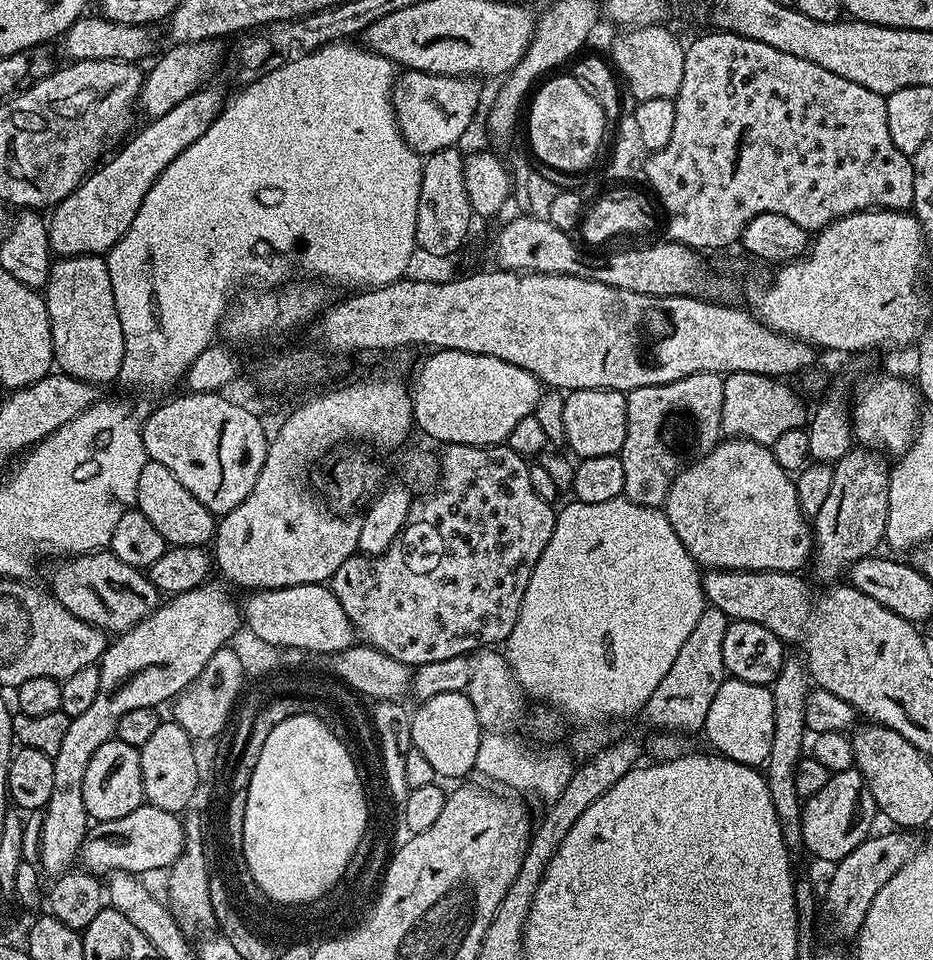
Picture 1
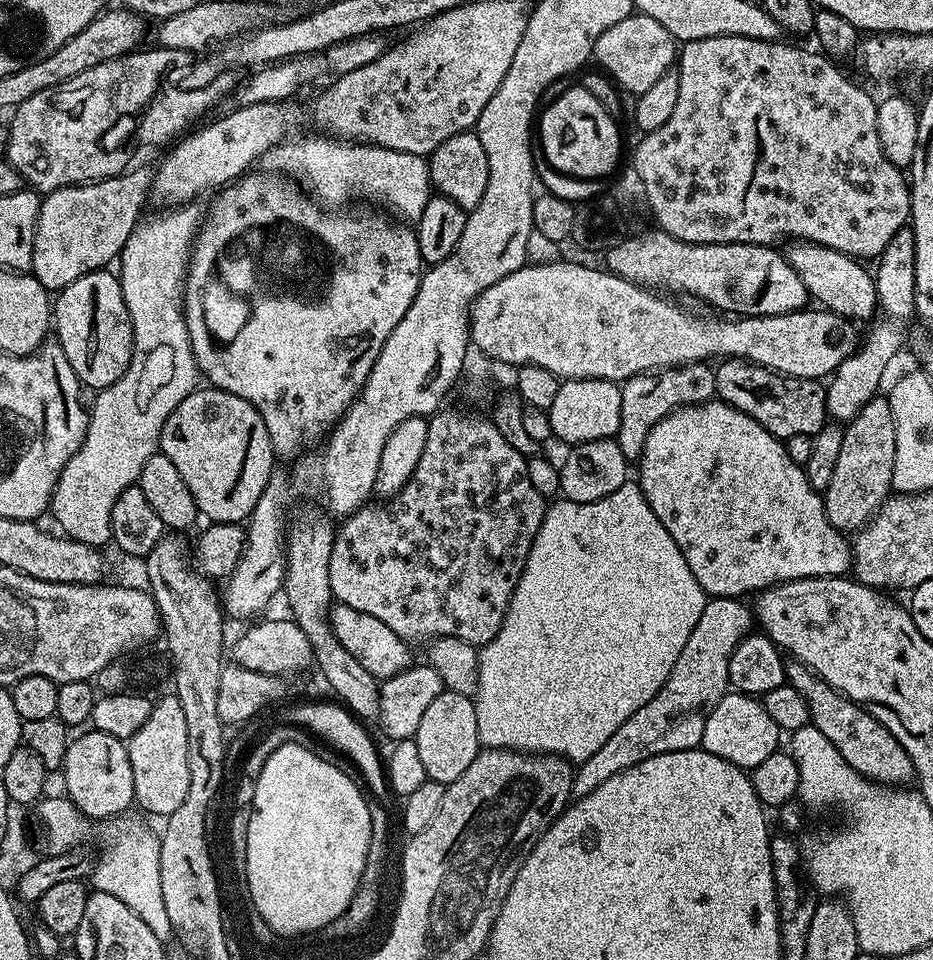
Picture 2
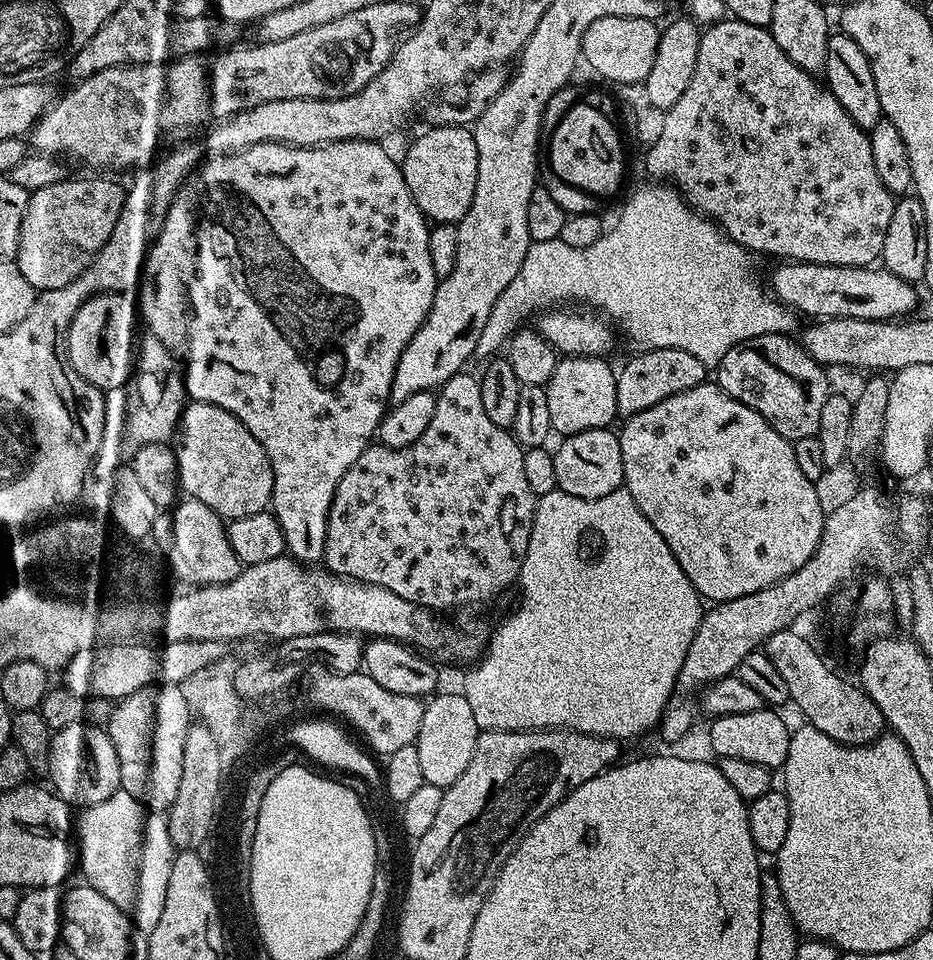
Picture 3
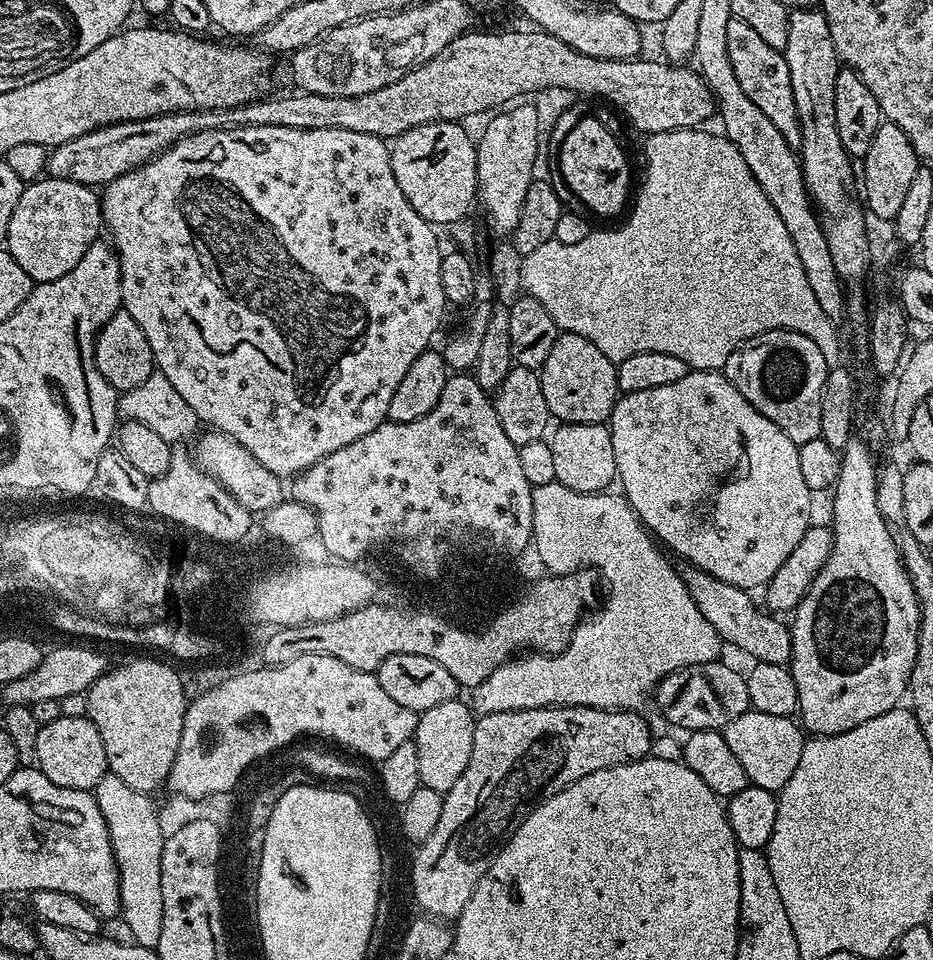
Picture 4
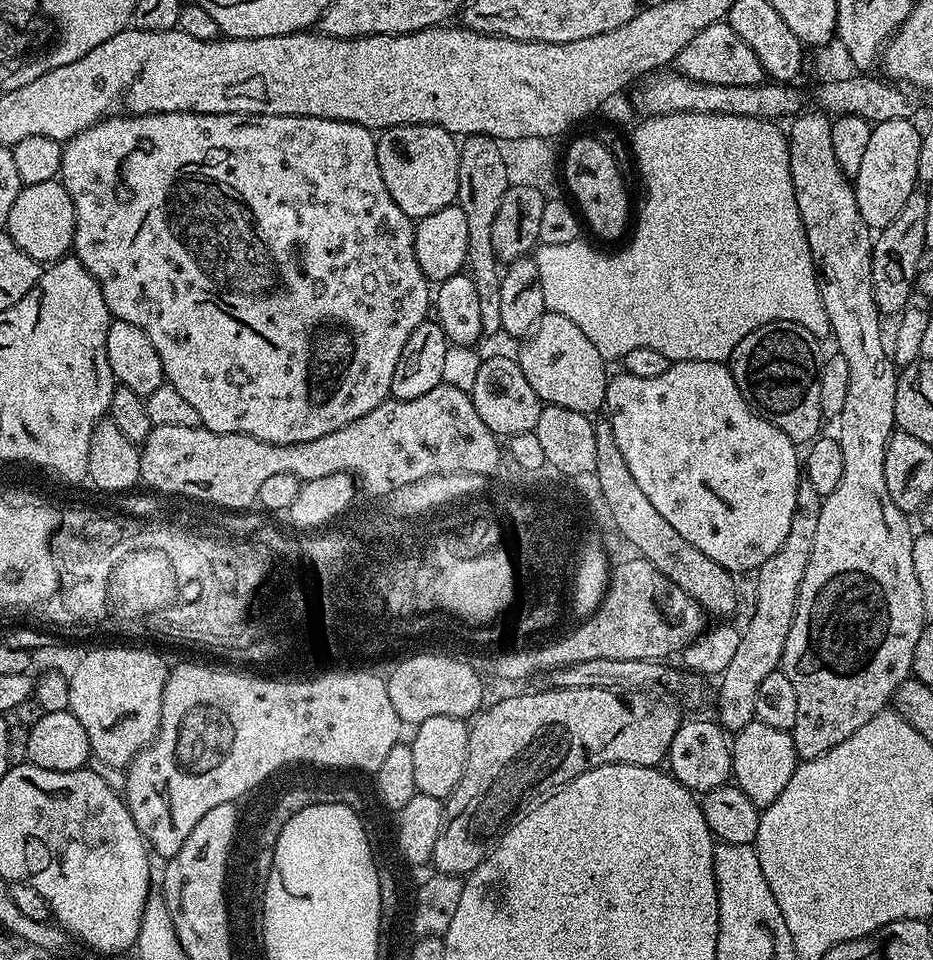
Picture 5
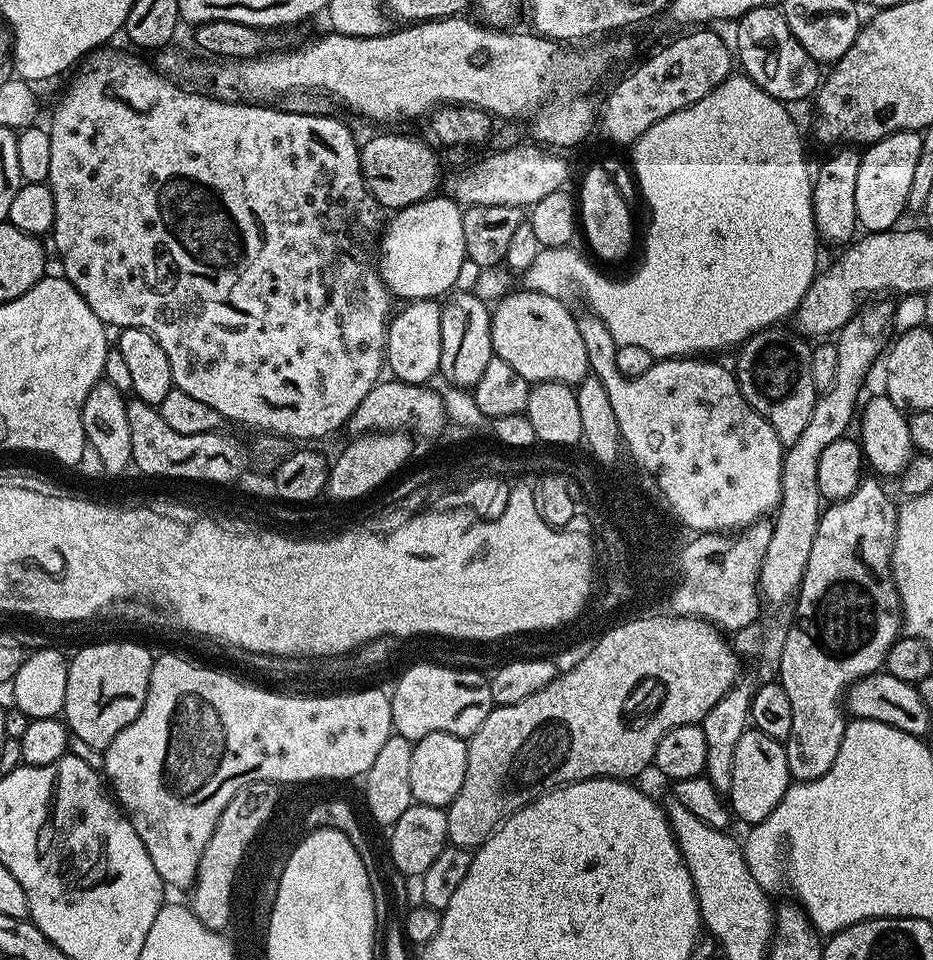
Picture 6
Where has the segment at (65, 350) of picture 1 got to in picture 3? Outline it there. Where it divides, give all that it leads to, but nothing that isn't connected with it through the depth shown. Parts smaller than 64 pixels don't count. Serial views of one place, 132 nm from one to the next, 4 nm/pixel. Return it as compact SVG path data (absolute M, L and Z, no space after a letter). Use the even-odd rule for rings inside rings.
M97 292L80 307L78 314L72 316L68 331L68 357L74 370L78 370L78 374L87 384L107 390L121 388L130 379L134 372L134 353L138 348L136 324L138 328L137 301L123 292Z

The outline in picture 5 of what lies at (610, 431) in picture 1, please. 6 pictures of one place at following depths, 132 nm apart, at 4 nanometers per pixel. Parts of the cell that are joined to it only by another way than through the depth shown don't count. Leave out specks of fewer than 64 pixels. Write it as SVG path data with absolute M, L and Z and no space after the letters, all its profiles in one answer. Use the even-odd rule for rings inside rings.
M545 311L544 317L521 344L524 345L518 353L520 369L522 374L526 374L526 382L534 386L534 394L538 394L541 402L585 414L604 408L610 372L604 369L607 368L606 362L602 354L594 350L594 342L590 342L590 338L586 338L570 318Z

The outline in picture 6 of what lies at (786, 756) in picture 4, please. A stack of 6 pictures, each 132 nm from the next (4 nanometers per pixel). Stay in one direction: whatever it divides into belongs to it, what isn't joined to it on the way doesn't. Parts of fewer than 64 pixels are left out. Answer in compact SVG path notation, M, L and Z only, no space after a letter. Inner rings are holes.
M749 730L738 738L738 746L734 746L734 774L732 775L732 791L730 808L738 817L751 826L762 822L782 802L786 794L790 777L786 766L786 750L779 740L770 738L770 734L762 734Z

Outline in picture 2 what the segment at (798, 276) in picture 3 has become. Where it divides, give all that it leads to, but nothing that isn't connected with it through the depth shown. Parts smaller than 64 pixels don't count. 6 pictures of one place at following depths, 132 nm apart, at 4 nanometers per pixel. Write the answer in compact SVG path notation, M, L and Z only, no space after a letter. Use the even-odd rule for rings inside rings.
M653 230L653 232L640 232L637 234L629 234L621 245L607 249L608 264L607 271L613 272L615 276L626 278L631 284L638 284L642 288L649 290L664 290L660 288L669 288L672 292L689 292L692 296L697 296L700 300L705 300L708 304L713 304L716 308L721 308L721 313L735 314L741 316L777 316L778 314L786 314L787 312L799 312L805 307L804 303L809 303L810 297L806 286L802 284L802 278L798 278L798 274L794 274L794 266L790 266L787 255L783 251L775 252L775 247L766 244L685 244L683 240L674 238L668 232Z

